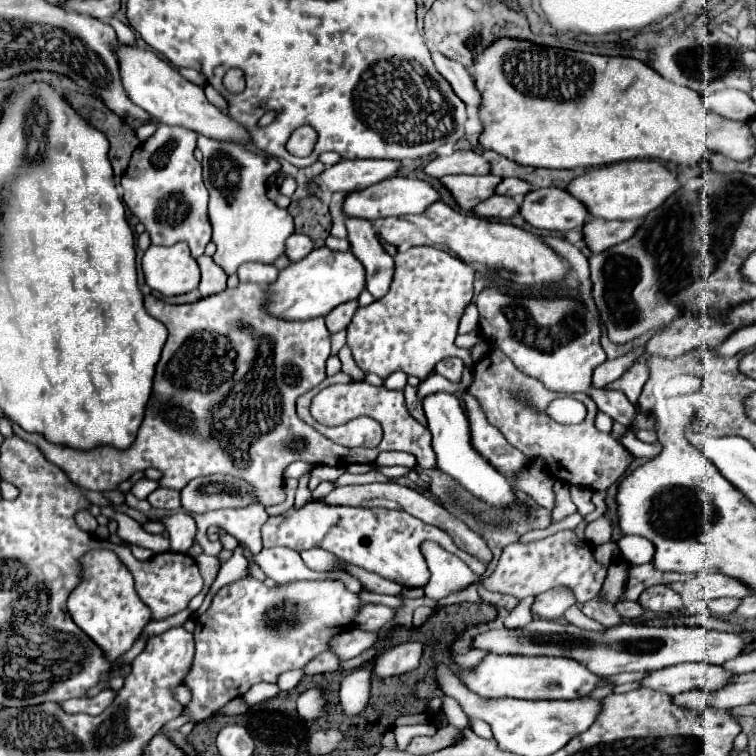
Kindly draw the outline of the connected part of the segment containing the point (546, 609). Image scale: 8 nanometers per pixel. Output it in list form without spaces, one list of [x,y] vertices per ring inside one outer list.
[[[556,587],[546,593],[540,593],[532,605],[532,611],[546,619],[556,619],[566,613],[568,607],[576,605],[576,597],[566,587]]]

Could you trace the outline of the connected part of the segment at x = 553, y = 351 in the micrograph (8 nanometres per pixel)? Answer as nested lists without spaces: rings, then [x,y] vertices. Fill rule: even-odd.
[[[486,287],[476,297],[480,311],[482,337],[498,347],[512,363],[526,375],[536,377],[550,391],[561,393],[584,392],[596,403],[598,409],[626,428],[631,426],[637,412],[625,394],[618,390],[606,390],[592,386],[592,373],[606,361],[607,356],[600,344],[601,329],[598,309],[594,301],[580,297],[512,297],[496,287]],[[570,323],[584,323],[583,336],[570,340]]]

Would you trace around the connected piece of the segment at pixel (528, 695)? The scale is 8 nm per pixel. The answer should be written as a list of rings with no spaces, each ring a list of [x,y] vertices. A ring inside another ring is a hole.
[[[490,653],[472,671],[462,671],[462,683],[482,697],[516,697],[516,699],[578,699],[592,693],[600,677],[588,667],[568,657],[522,657]]]

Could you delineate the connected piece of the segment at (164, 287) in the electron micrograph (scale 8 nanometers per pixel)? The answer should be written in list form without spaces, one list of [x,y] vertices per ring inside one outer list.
[[[186,243],[172,247],[152,245],[142,257],[146,285],[162,295],[182,295],[200,283],[200,269]]]

